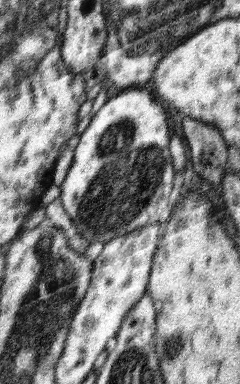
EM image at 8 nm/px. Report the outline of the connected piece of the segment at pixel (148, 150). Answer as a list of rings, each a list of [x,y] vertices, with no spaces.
[[[122,90],[116,92],[98,110],[80,137],[73,144],[73,159],[62,181],[60,197],[72,226],[88,242],[108,242],[123,237],[146,225],[158,223],[160,214],[168,206],[172,190],[174,170],[168,152],[170,128],[166,124],[166,112],[156,104],[146,90]]]

